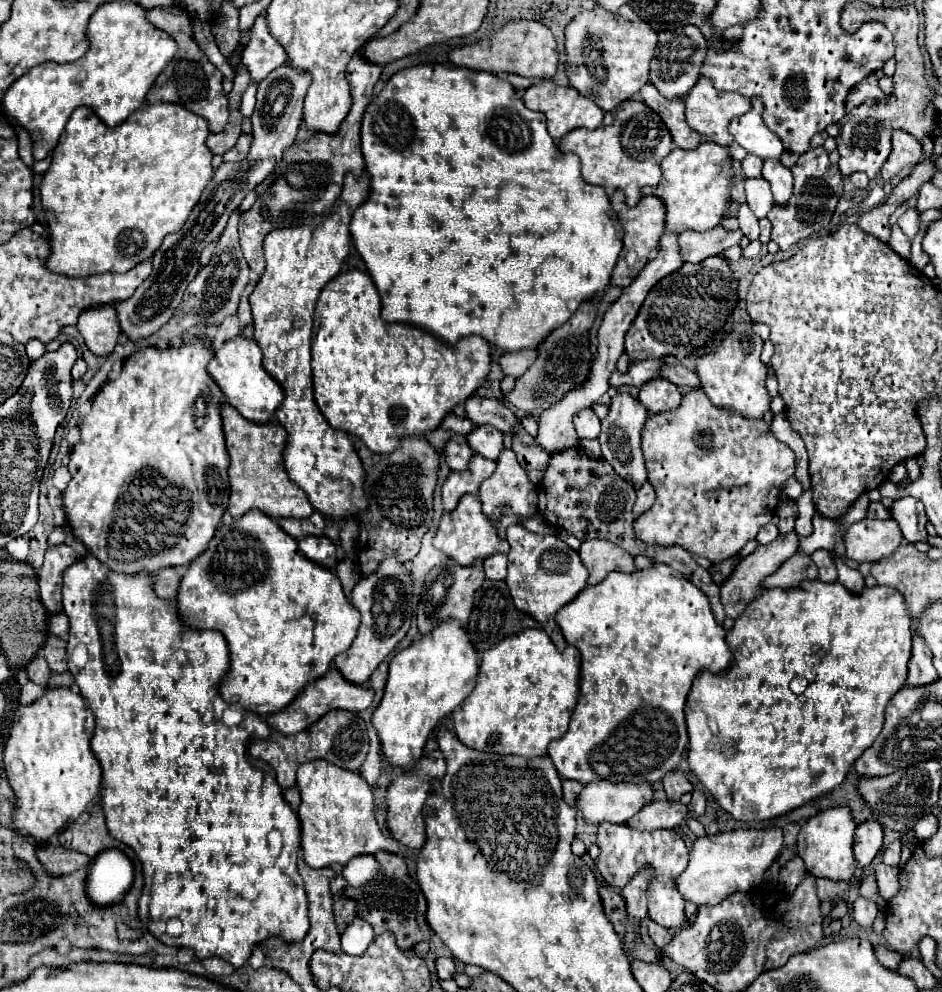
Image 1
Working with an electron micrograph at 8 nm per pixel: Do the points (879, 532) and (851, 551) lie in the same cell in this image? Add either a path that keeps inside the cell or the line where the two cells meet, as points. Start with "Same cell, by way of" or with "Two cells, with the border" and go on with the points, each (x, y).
Same cell, by way of (858, 543)

